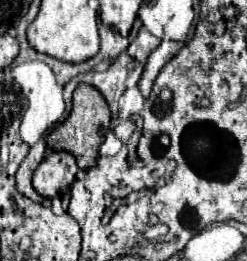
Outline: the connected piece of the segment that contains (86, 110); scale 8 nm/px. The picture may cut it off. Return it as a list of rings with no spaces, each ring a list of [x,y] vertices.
[[[80,85],[74,91],[70,117],[46,137],[46,145],[52,151],[72,153],[76,157],[78,169],[90,169],[98,161],[98,149],[100,149],[102,141],[106,139],[106,133],[110,131],[110,121],[112,121],[112,115],[110,115],[108,103],[104,101],[102,93],[90,85]]]

